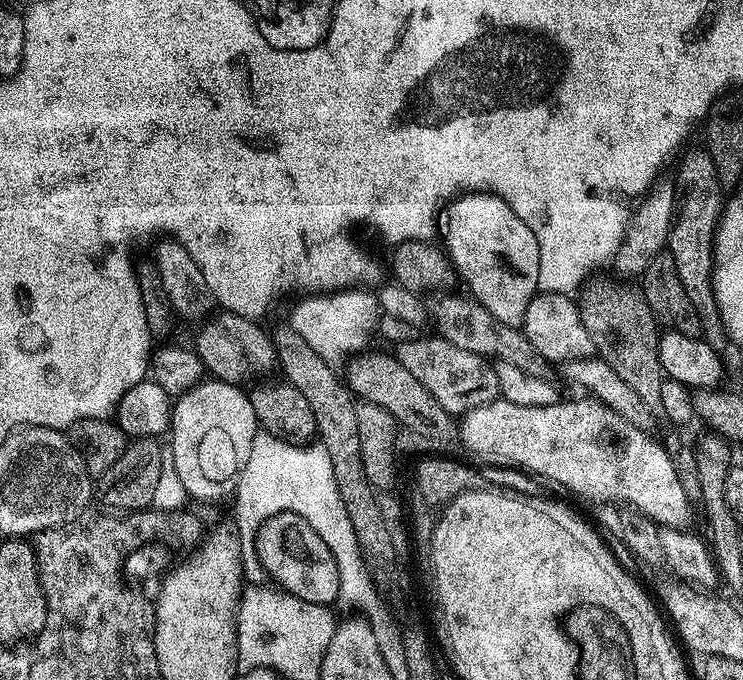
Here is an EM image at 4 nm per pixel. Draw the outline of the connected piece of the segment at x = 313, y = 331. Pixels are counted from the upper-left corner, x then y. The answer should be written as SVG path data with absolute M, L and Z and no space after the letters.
M349 286L338 292L308 294L292 308L290 323L322 362L333 366L343 365L353 354L359 353L368 338L368 331L375 329L381 315L380 301L375 291L367 292L361 286Z

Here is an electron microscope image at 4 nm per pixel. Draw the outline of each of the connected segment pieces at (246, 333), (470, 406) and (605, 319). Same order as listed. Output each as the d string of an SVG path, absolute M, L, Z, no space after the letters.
M223 310L217 311L208 319L203 321L205 324L196 336L194 351L196 357L203 362L209 377L236 382L247 368L268 368L276 364L272 337L259 328L256 320L247 320L245 316L236 316Z
M435 334L417 335L416 339L399 345L395 349L395 357L400 361L430 394L434 394L434 402L442 406L454 418L462 418L480 406L493 404L501 399L500 383L495 367L485 357L470 354L470 350L462 350L454 346L454 342L446 342Z
M594 289L587 293L580 308L580 317L592 339L599 359L606 363L638 394L645 408L653 414L662 413L662 382L664 367L660 365L658 321L639 291L630 289Z

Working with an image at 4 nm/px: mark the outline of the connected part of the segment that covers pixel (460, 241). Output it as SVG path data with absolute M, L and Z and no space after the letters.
M469 191L447 201L442 212L442 236L443 232L446 255L455 275L464 279L465 286L469 288L465 289L472 299L490 310L498 322L520 328L540 286L540 247L538 238L534 238L534 230L514 214L501 196Z

